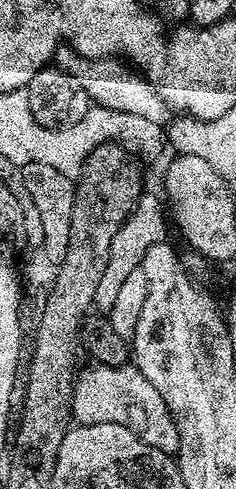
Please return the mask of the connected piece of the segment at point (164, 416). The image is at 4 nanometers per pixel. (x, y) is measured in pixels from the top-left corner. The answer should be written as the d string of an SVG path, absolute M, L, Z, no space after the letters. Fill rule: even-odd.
M91 363L77 373L74 382L74 397L70 403L73 419L78 424L103 424L112 422L120 426L128 426L132 434L136 434L148 446L156 446L156 450L164 450L171 454L177 453L180 438L176 430L176 422L156 386L144 378L142 371L133 363L108 366Z

